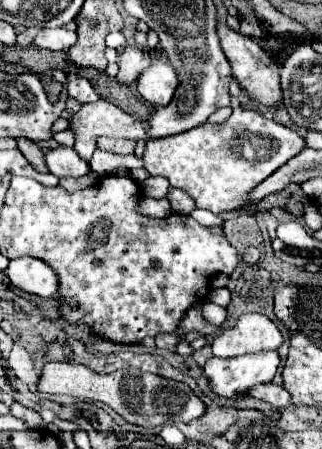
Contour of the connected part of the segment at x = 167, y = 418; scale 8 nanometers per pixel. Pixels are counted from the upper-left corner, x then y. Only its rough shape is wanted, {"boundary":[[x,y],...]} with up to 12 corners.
{"boundary":[[49,362],[37,390],[103,402],[155,428],[207,410],[185,382]]}

